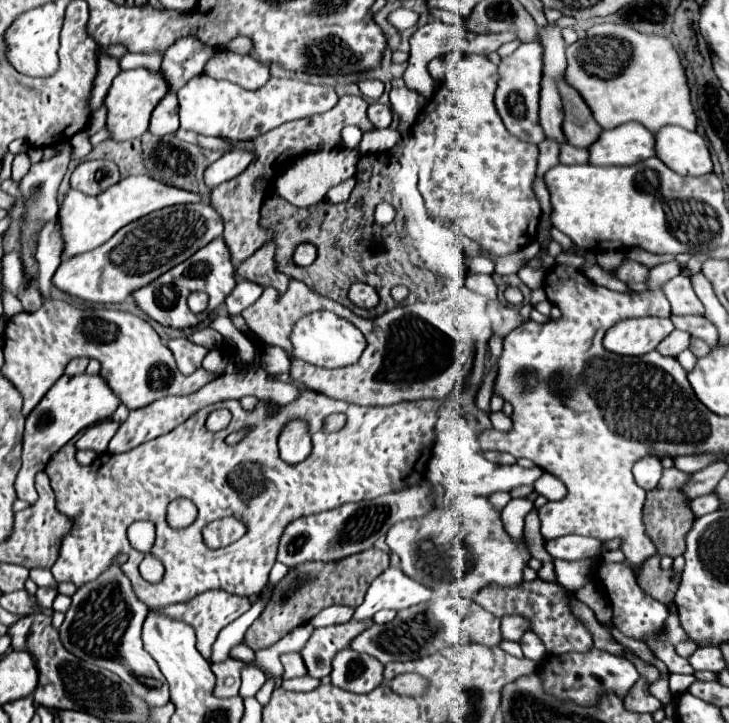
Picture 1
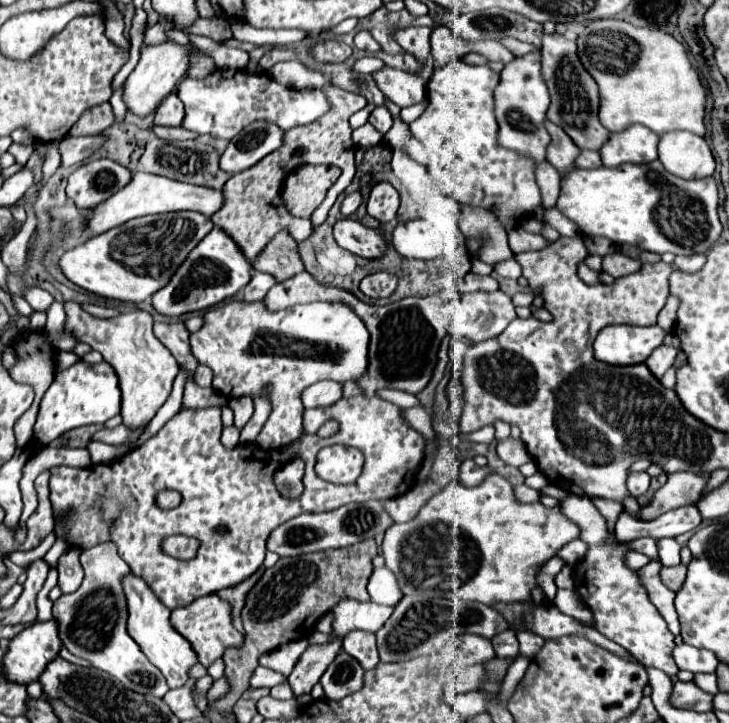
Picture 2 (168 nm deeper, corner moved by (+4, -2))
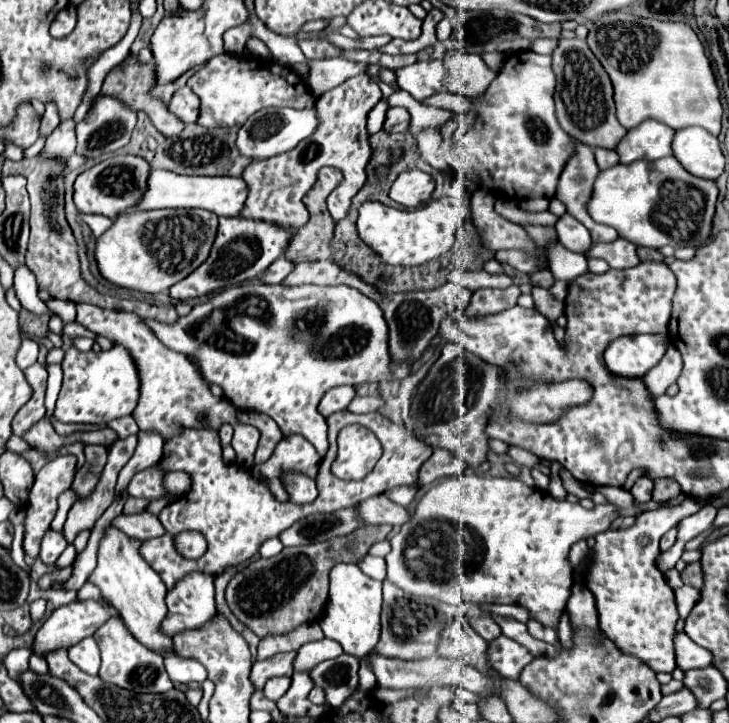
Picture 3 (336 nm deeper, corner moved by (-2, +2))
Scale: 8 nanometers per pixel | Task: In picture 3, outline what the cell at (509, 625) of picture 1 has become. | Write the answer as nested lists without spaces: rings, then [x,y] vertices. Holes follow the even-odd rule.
[[[499,635],[497,639],[493,639],[489,643],[489,663],[495,671],[499,671],[503,677],[511,677],[517,679],[519,673],[523,671],[523,667],[531,661],[531,653],[527,653],[527,649],[523,649],[523,645],[519,645],[517,641],[511,641],[505,635]]]

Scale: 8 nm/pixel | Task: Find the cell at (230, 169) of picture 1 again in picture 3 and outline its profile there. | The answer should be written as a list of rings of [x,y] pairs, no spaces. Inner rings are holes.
[[[269,107],[269,109],[261,109],[261,111],[253,113],[241,125],[235,145],[237,145],[239,153],[243,153],[243,157],[249,157],[253,161],[269,159],[269,157],[275,157],[275,155],[291,151],[299,141],[309,137],[315,131],[315,127],[317,127],[315,109],[297,111],[297,109],[289,109],[289,107],[283,107],[283,109]]]

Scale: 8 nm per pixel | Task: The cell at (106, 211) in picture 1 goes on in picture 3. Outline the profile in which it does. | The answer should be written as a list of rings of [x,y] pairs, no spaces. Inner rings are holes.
[[[155,169],[149,173],[147,189],[139,205],[135,205],[135,209],[147,211],[147,209],[165,209],[165,207],[173,207],[173,209],[199,207],[219,217],[235,217],[241,211],[245,197],[247,197],[247,187],[241,177],[187,177],[187,175]]]

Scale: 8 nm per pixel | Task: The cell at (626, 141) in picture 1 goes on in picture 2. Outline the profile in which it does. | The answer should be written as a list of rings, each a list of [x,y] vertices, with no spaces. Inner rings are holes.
[[[631,125],[621,133],[611,133],[609,141],[601,147],[605,167],[623,163],[649,163],[657,159],[659,135],[645,125]]]

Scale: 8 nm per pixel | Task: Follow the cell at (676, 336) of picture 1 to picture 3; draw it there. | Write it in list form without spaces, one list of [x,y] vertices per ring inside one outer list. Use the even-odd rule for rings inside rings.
[[[675,345],[667,347],[667,353],[663,355],[663,359],[659,361],[659,365],[655,365],[655,369],[647,371],[647,377],[643,377],[647,391],[653,397],[659,397],[667,391],[667,387],[671,383],[677,381],[679,373],[681,373],[681,353],[679,349],[675,349]]]

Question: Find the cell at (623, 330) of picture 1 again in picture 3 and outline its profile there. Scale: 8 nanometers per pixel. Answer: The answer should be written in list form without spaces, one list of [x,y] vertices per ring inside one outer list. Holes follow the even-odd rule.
[[[645,333],[631,337],[617,337],[605,349],[605,363],[611,373],[623,377],[643,377],[659,363],[667,349],[667,335]]]

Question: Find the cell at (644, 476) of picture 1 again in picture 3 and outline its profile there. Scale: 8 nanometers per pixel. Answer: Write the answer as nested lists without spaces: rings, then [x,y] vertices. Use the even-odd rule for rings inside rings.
[[[639,477],[635,481],[635,485],[631,487],[631,495],[637,501],[649,501],[651,499],[651,491],[653,491],[653,481],[649,477]]]

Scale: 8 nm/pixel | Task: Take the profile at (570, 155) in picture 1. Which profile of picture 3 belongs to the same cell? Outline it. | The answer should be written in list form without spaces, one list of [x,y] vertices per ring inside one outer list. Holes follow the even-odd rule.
[[[595,149],[595,161],[599,165],[599,169],[609,169],[613,165],[619,163],[619,157],[615,151],[609,151],[609,149]]]

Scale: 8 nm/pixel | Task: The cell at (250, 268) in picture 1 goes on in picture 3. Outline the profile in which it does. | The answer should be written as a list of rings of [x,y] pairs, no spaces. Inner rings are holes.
[[[323,167],[323,169],[319,171],[319,175],[317,175],[315,185],[307,191],[307,197],[303,197],[303,203],[305,203],[307,211],[311,213],[311,217],[309,217],[307,225],[295,229],[293,235],[291,235],[291,241],[289,241],[287,249],[285,249],[285,257],[287,257],[291,263],[297,265],[297,263],[303,263],[303,261],[323,261],[325,257],[331,257],[331,255],[333,255],[333,251],[331,251],[331,247],[329,247],[331,237],[333,237],[333,221],[331,221],[331,217],[329,217],[329,213],[327,213],[325,199],[329,197],[329,193],[331,193],[341,181],[343,181],[343,173],[341,173],[339,169],[335,169],[335,167]]]

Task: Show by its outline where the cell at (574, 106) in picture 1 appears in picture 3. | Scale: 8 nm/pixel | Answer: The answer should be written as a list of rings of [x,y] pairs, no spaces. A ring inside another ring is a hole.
[[[559,39],[559,45],[553,51],[553,71],[557,75],[555,87],[555,107],[557,119],[573,139],[589,145],[589,147],[605,147],[615,149],[617,143],[623,139],[627,129],[615,117],[615,103],[613,103],[613,87],[611,79],[591,53],[583,39]]]

